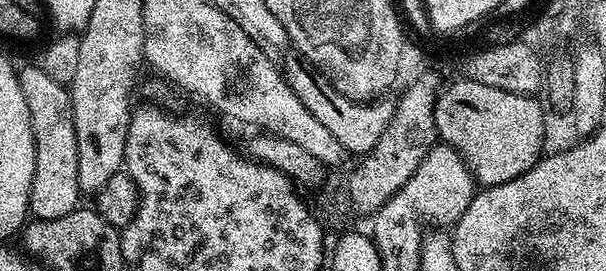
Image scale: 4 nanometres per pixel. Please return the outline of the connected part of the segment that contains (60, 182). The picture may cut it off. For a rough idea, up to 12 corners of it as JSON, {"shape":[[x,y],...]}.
{"shape":[[44,67],[19,72],[35,178],[29,211],[78,206],[79,146],[69,88]]}

